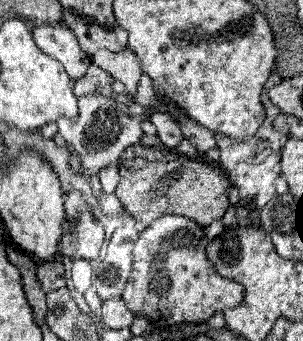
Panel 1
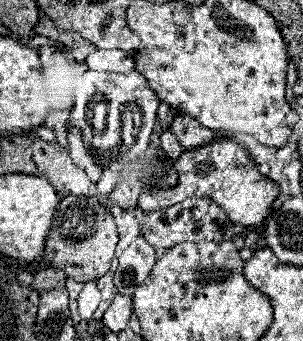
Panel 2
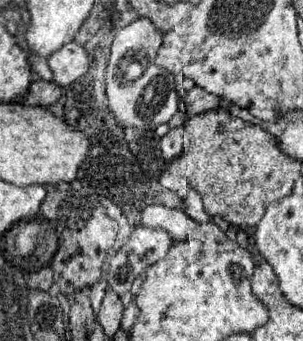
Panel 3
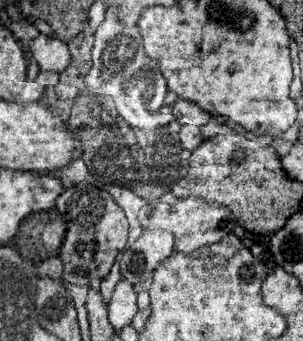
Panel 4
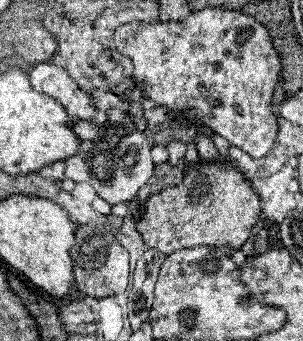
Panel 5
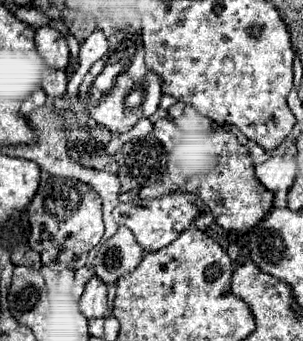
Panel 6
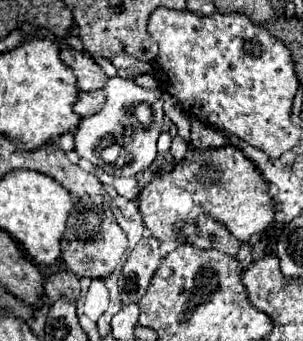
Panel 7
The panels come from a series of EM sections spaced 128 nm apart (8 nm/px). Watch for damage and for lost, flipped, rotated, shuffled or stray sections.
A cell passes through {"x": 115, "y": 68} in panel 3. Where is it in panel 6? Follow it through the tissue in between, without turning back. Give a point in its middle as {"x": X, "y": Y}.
{"x": 137, "y": 92}

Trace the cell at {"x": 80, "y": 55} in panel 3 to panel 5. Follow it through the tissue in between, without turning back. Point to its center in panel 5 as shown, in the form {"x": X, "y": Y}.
{"x": 51, "y": 80}

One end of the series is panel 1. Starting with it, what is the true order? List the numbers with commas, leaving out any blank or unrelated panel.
1, 5, 7, 2, 6, 4, 3

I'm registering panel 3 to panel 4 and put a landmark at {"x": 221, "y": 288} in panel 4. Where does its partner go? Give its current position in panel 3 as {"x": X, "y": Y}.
{"x": 211, "y": 272}

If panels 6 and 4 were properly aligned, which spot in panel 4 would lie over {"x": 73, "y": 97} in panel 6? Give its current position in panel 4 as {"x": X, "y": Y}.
{"x": 92, "y": 108}

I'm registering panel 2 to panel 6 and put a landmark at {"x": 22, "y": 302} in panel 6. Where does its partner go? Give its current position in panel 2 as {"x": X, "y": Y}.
{"x": 45, "y": 320}

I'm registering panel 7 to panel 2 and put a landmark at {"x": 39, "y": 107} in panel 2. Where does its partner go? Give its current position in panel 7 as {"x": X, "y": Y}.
{"x": 55, "y": 102}

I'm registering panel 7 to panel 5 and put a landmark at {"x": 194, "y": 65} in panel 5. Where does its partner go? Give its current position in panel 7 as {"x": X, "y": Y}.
{"x": 208, "y": 66}

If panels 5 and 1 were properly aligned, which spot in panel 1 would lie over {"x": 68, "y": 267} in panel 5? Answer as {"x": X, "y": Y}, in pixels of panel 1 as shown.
{"x": 50, "y": 225}

